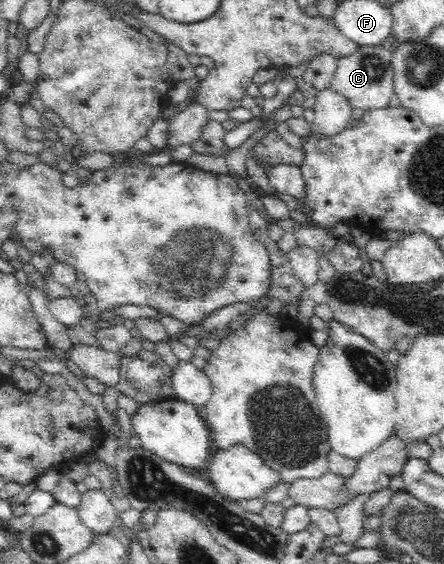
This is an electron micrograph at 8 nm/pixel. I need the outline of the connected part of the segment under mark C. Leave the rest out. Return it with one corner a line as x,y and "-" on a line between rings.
359,46
353,55
339,58
338,69
330,88
346,97
352,109
362,109
366,112
370,109
386,108
395,94
392,55
391,46

